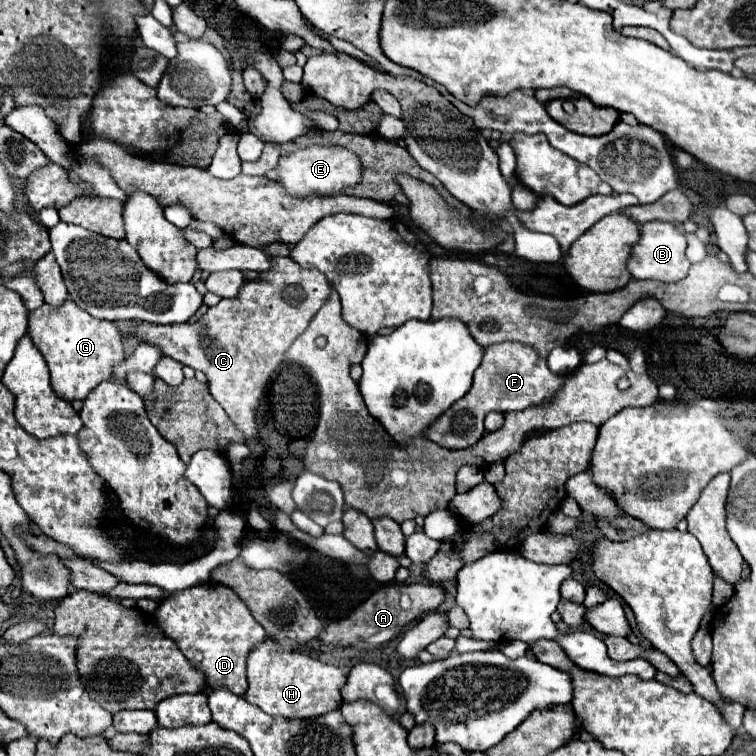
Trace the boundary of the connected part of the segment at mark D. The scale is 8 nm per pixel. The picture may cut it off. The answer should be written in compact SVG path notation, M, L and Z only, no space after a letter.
M206 581L204 585L170 593L160 603L154 617L166 633L166 637L174 639L174 643L194 665L194 669L204 673L206 689L216 691L224 687L236 695L246 693L248 653L268 635L264 627L250 615L246 603L238 599L238 595L232 589L214 581Z

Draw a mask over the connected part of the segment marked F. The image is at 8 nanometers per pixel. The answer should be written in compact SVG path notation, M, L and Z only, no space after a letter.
M498 343L486 349L486 355L480 363L480 367L474 373L474 383L470 391L456 401L436 423L426 427L426 437L446 449L460 449L460 447L472 447L482 437L482 423L484 417L490 411L524 411L532 405L548 403L554 393L560 391L560 385L564 383L562 373L554 373L548 369L546 359L540 359L532 351L532 347L524 347L522 343Z

